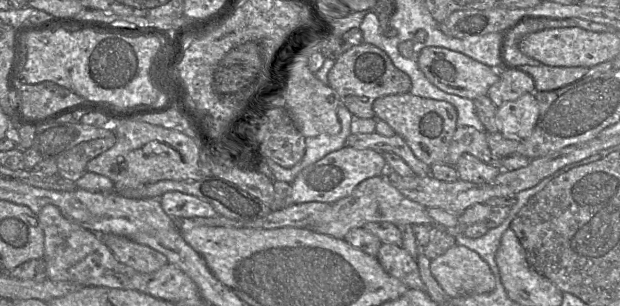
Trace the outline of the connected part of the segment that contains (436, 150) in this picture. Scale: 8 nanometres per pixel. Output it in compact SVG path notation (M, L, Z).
M411 93L386 95L373 103L375 119L386 122L401 136L414 155L431 167L435 163L448 164L448 148L457 128L457 110L446 101L428 99Z

